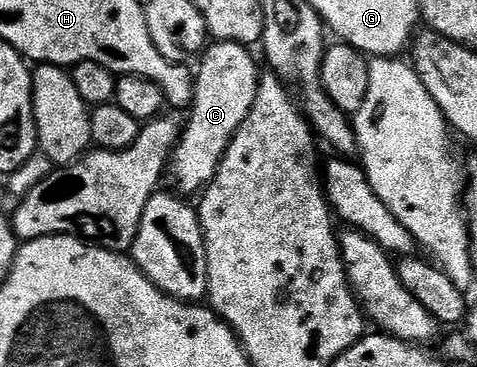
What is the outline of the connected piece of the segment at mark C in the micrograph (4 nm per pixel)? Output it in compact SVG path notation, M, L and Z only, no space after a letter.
M215 40L198 59L199 70L197 66L194 71L195 96L189 107L191 119L182 127L179 145L173 151L173 170L175 166L178 189L184 195L191 196L194 190L202 191L211 183L237 128L241 128L249 108L253 108L261 69L247 50L250 49L242 42Z

